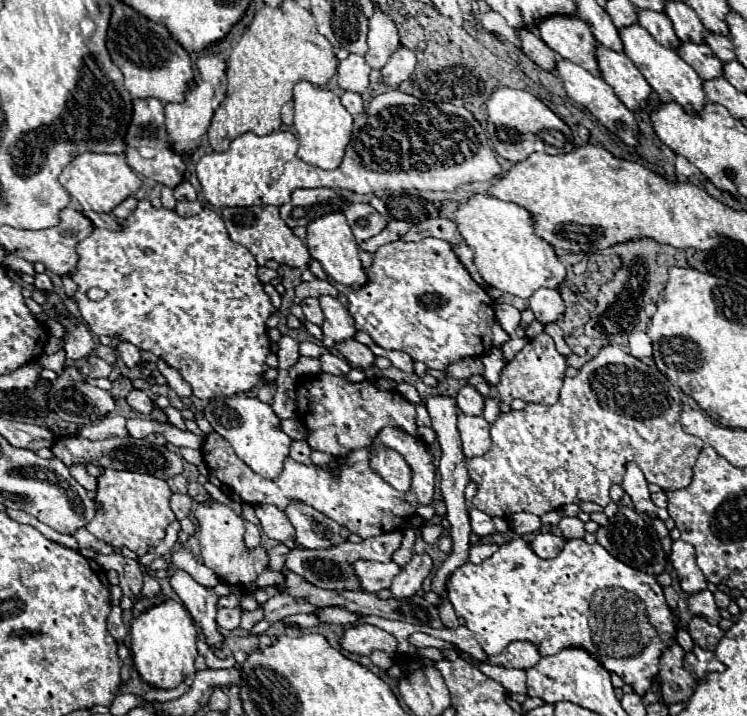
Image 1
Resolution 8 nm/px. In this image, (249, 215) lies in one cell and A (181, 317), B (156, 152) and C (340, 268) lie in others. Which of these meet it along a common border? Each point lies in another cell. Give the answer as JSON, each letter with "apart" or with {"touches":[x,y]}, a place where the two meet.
{"A":{"touches":[238,242]},"B":"apart","C":{"touches":[308,250]}}

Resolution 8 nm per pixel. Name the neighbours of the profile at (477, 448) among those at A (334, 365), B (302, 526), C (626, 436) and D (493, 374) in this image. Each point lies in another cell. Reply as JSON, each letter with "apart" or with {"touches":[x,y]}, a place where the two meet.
{"A":"apart","B":"apart","C":{"touches":[487,449]},"D":"apart"}

